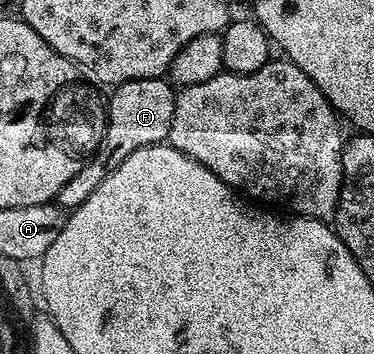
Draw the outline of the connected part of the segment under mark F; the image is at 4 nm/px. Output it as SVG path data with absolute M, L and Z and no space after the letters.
M160 77L131 79L116 86L112 93L113 98L108 98L107 101L105 135L101 138L96 153L70 181L59 187L55 204L61 209L72 211L91 199L91 191L95 191L95 187L99 187L99 183L103 183L103 179L107 179L107 175L115 171L115 167L119 167L119 163L123 163L123 159L127 159L131 151L139 151L139 147L159 145L169 140L177 93L168 80Z

